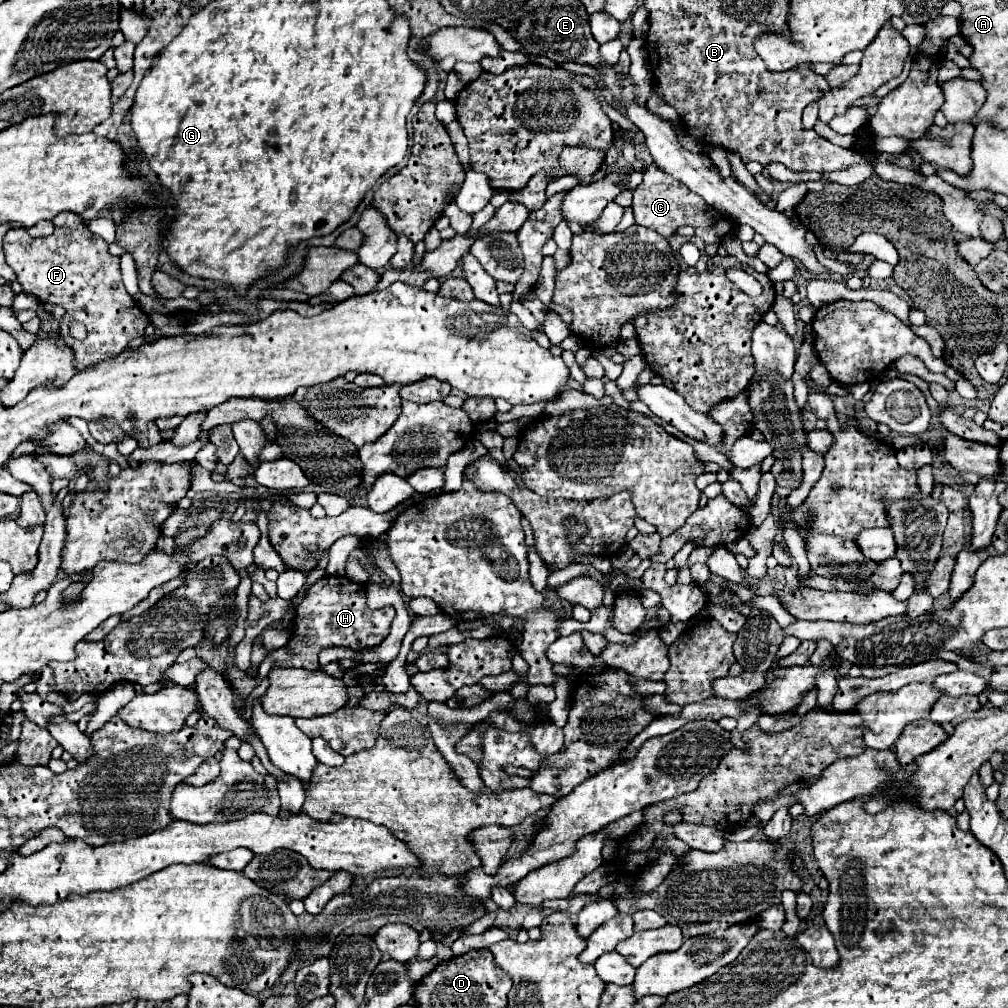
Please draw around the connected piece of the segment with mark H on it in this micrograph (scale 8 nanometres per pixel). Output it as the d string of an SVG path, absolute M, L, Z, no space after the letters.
M323 576L307 590L307 596L295 612L295 630L289 638L293 654L279 648L273 650L271 656L277 658L277 667L317 670L319 652L323 648L343 646L351 650L367 650L379 646L389 634L393 616L395 608L391 606L381 610L367 608L367 592L363 584L357 584L347 576Z

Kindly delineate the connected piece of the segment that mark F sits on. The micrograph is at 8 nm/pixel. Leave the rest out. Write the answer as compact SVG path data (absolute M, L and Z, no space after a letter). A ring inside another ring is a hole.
M61 212L59 216L53 218L55 224L55 232L47 238L33 238L27 234L25 228L17 228L17 230L9 230L5 240L3 240L3 250L5 250L5 260L7 264L17 272L17 280L23 286L25 294L31 294L35 298L39 298L39 302L49 302L49 304L59 304L67 308L67 314L61 318L61 338L65 340L65 344L73 350L75 360L75 372L87 370L97 366L103 360L115 358L119 356L127 344L133 338L143 336L145 326L149 324L149 316L139 308L139 304L127 294L123 280L121 280L121 266L119 266L119 258L111 256L109 252L105 254L95 254L101 252L103 240L99 236L95 236L93 232L87 230L87 224L81 216L77 216L75 212ZM71 320L79 320L87 326L87 338L83 342L73 340L69 336L69 322Z

